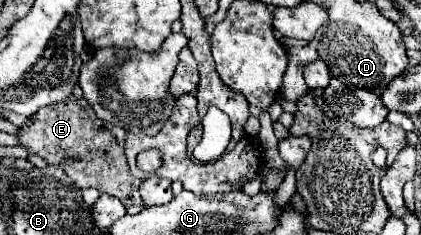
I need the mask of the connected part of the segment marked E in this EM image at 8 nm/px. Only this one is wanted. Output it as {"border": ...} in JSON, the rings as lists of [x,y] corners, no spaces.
{"border":[[[70,94],[62,104],[40,108],[34,116],[30,116],[30,124],[18,130],[16,138],[30,154],[38,154],[48,164],[64,168],[78,188],[96,188],[116,196],[126,208],[132,204],[144,208],[138,192],[140,180],[130,174],[124,154],[126,132],[110,122],[100,120],[84,96],[78,100],[74,94]]]}

